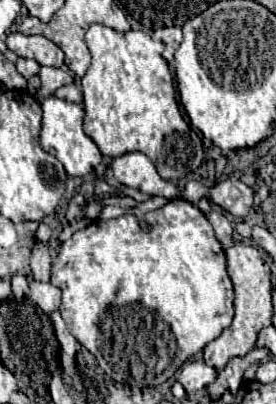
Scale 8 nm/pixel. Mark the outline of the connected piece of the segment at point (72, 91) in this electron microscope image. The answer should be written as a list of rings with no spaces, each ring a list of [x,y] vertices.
[[[75,84],[61,86],[61,88],[55,92],[55,96],[57,96],[57,98],[61,98],[61,100],[67,100],[67,102],[75,102],[75,104],[81,104],[81,102],[83,102],[81,90],[79,90]]]

